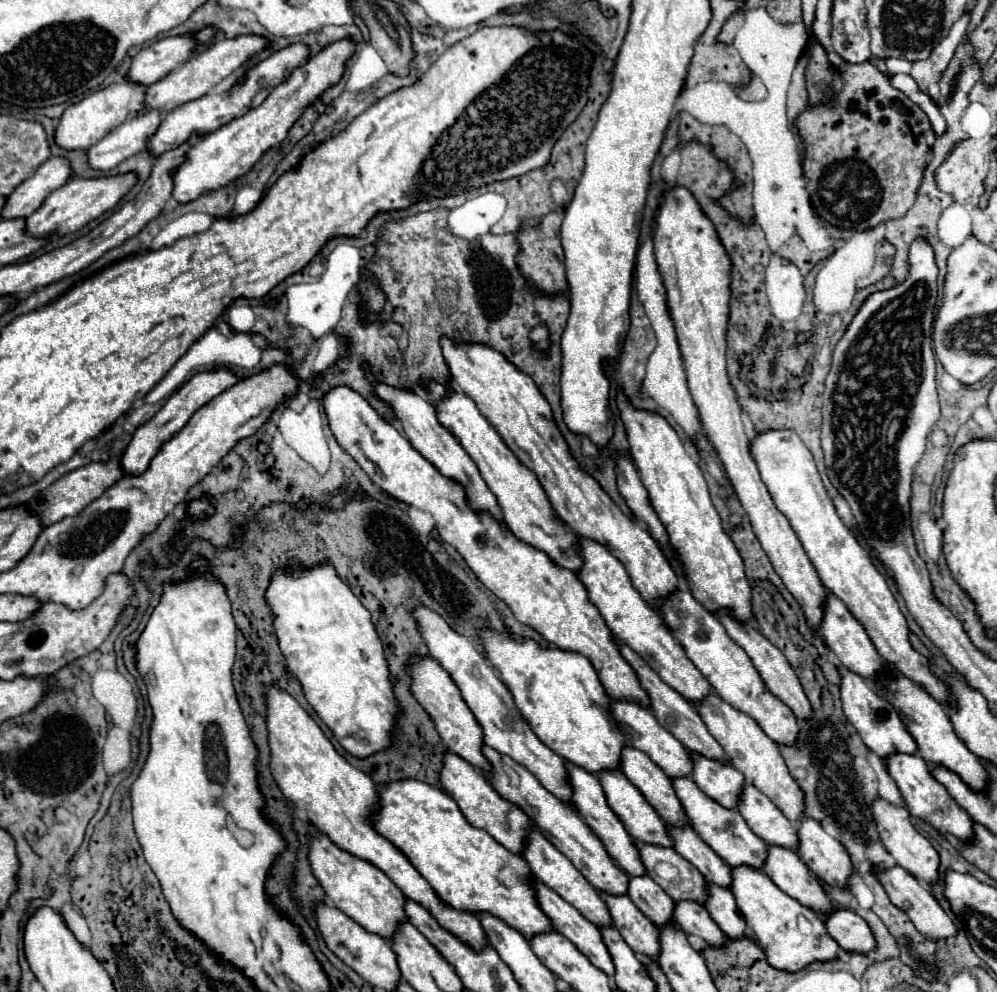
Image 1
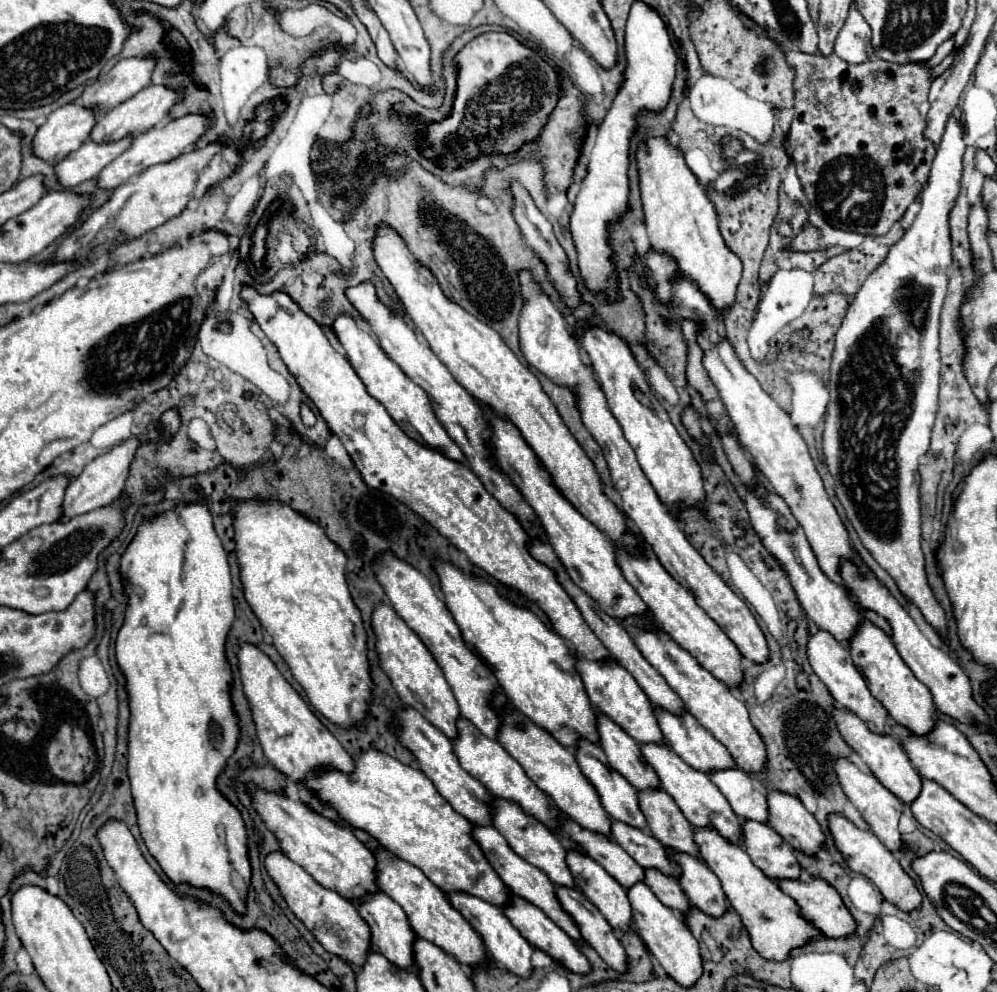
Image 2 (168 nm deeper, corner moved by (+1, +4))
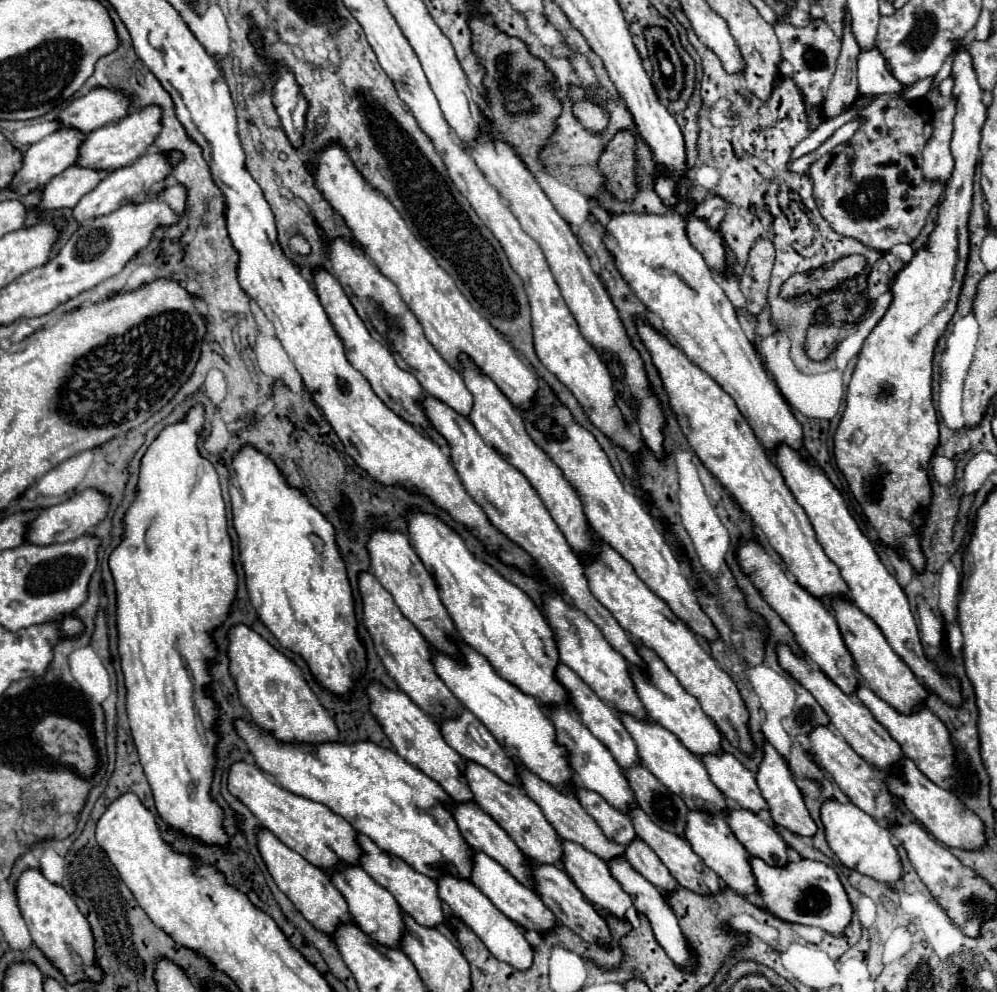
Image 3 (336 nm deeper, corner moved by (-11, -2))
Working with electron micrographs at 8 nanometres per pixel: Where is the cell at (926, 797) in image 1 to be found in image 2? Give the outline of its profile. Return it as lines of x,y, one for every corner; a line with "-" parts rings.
835,708
833,712
839,732
841,736
847,740
847,744
867,762
867,766
871,768
871,772
875,774
875,778
887,788
891,790
901,802
911,804
913,798
917,798
917,794
921,794
921,776
915,770
915,766
909,762
909,756
905,754
903,746
893,738
893,736
879,736
869,732
869,728
865,726
863,720
859,720
855,714
847,712
847,710
839,710

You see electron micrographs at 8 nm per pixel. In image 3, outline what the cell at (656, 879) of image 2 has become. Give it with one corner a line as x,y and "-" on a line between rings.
635,838
633,842
629,842
625,846
625,854
623,856
653,886
661,888
663,892
673,892
675,890
675,886
677,886
675,878
669,874
669,870
665,868
665,864
661,864
661,860
657,858
657,854
641,838

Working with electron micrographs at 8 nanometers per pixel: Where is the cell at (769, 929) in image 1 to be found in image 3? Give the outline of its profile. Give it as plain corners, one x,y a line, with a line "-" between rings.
691,810
687,816
687,824
685,824
685,840
689,842
693,852
697,856
701,856
701,860
721,878
721,882
725,886
729,886
731,890
735,890
741,896
757,892
755,878
753,878
751,866
749,866
749,854
747,854
745,846
733,836
733,832
729,830
729,826
721,814

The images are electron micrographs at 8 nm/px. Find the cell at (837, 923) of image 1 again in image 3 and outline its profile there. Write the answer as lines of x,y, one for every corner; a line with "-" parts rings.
749,858
751,872
755,876
757,894
761,896
765,910
779,920
819,926
833,936
841,936
845,926
851,922
851,904
847,900
845,888
833,868
823,862
801,858
797,862
787,862
785,866
769,866
761,858

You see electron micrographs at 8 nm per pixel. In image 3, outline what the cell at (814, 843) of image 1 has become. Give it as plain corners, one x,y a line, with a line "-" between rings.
769,742
763,744
763,762
759,764
759,770
757,770
757,786
769,804
769,814
771,814
775,824
779,824
779,826
783,826
795,834
801,834
801,836
813,836
817,832
817,826
805,808
803,794
797,788
789,768
787,768
787,762

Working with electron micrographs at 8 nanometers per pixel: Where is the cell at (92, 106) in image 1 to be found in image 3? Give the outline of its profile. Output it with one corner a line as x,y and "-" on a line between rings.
61,128
61,130
55,130
53,134
45,136
43,140
35,142
29,146
29,150
23,154
23,160
21,160
21,170
15,172
13,176
13,190
23,196
23,194
29,194
33,190
37,190
39,186
45,186
53,176
61,174
65,168
73,166
75,160
77,160
77,144
81,144
81,140
85,140
85,136
73,128

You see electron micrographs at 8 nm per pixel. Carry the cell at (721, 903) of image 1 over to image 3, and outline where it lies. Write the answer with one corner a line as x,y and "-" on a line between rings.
631,808
627,810
627,816
631,818
633,826
635,826
635,832
641,840
645,840
653,852
659,856
659,860
669,868
671,876
685,888
697,892
697,894
717,894
721,890
721,880
719,876
705,866
705,862
691,850
691,846
677,834
671,834
671,832
665,832
663,828
657,828
657,824
653,824
653,820
649,820
649,816
645,816
645,812
641,812
641,808

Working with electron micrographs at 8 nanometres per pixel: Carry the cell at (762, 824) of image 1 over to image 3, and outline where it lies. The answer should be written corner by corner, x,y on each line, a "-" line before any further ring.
705,754
701,756
701,762
709,772
711,782
725,798
729,798
729,802
751,812
767,810
767,802
757,788
755,774
747,770
733,754

